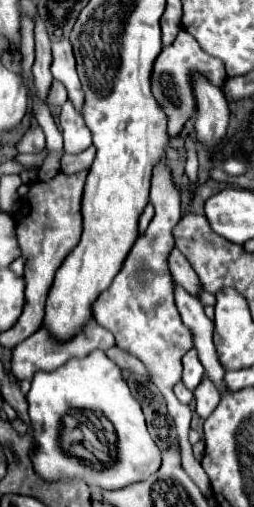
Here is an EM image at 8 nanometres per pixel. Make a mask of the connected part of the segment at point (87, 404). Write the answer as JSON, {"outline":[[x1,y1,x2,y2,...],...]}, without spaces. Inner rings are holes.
{"outline":[[94,350,86,358,70,358,62,368,54,372,36,372,26,400,30,406,28,414,32,422,30,432,34,436,34,456,30,458,34,460,34,470,42,476,42,480,82,478,88,482,90,488,118,490,126,484,146,480,160,466,160,450,146,430,142,408,130,394,130,388,124,382,120,368,102,350],[72,410,102,412,112,422,118,440,116,460,110,466,96,470,92,466,82,464,76,456,64,450,62,426,66,414,70,414]]}

